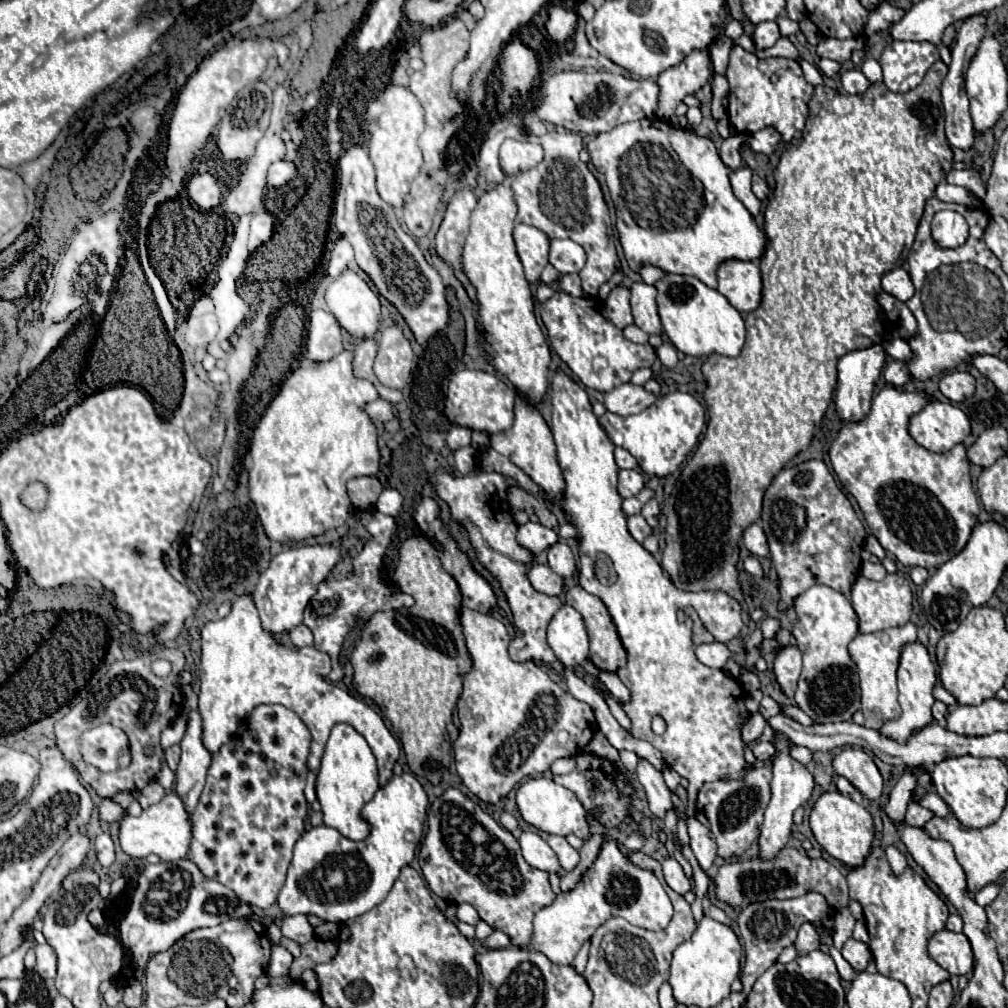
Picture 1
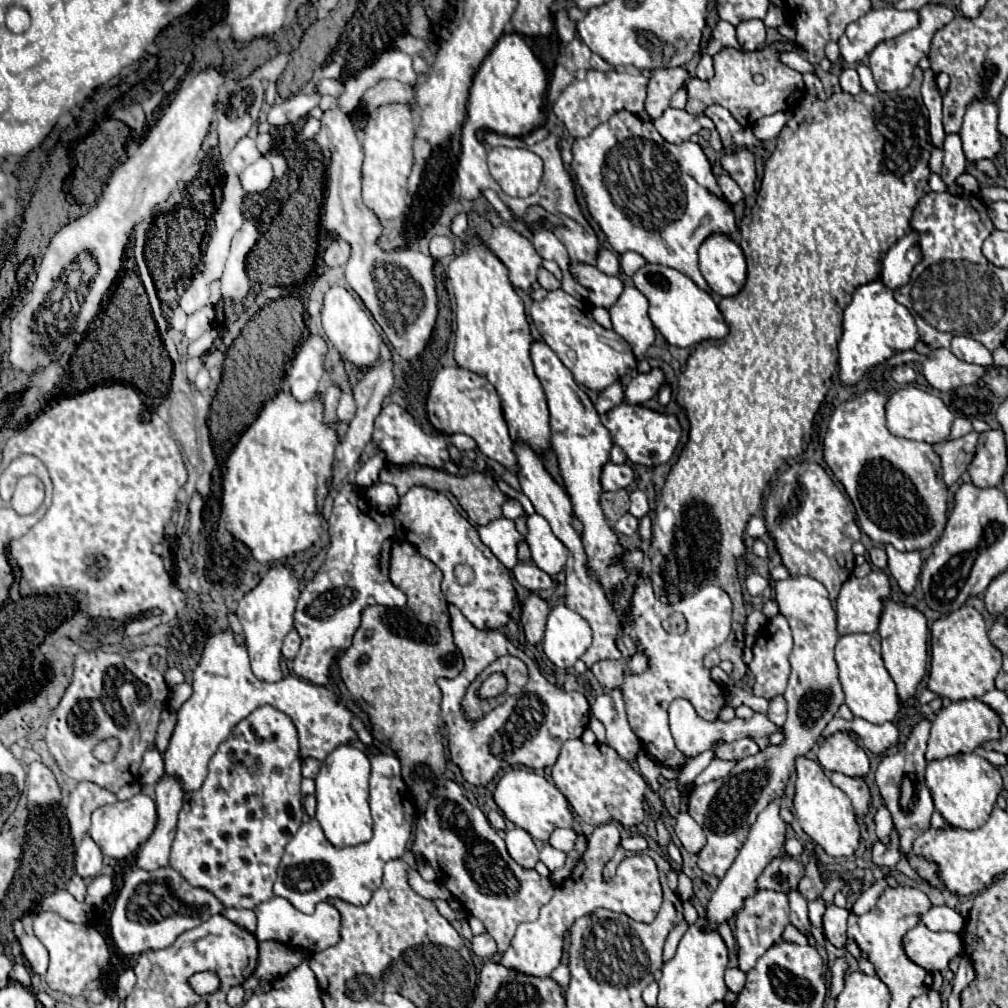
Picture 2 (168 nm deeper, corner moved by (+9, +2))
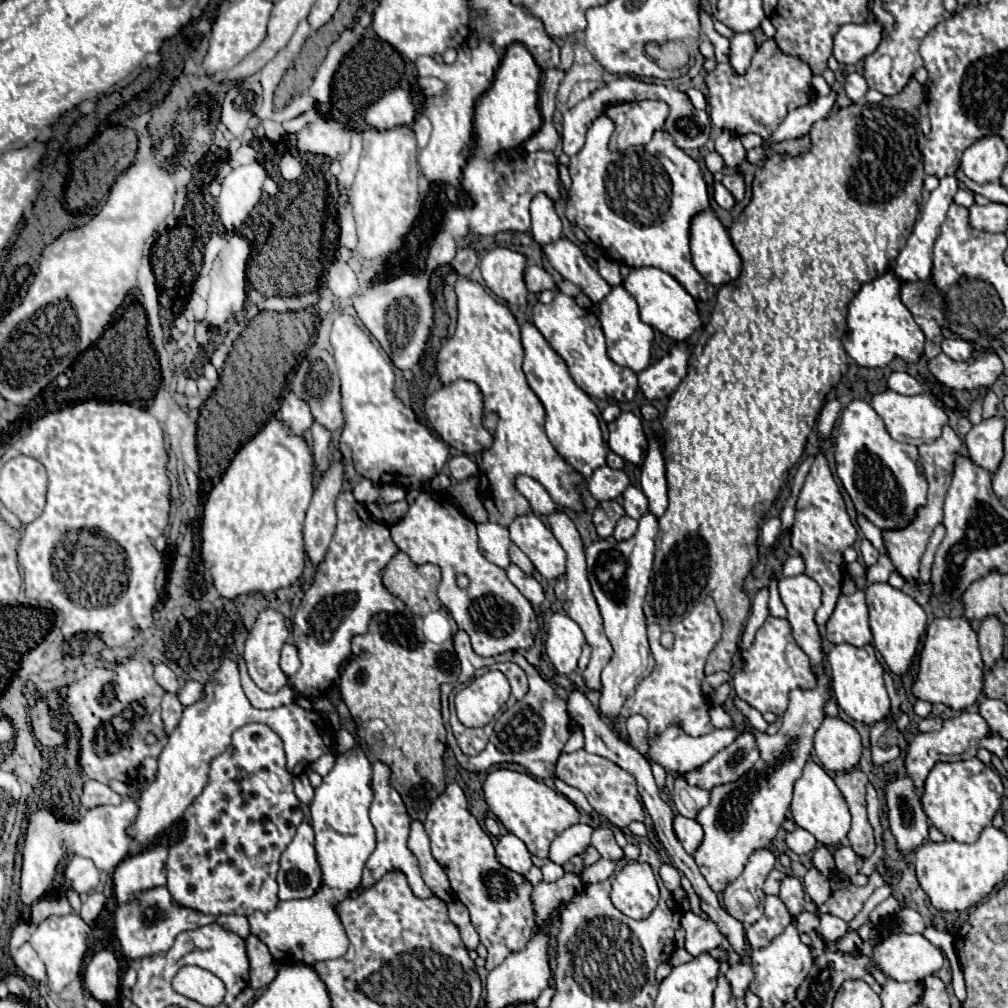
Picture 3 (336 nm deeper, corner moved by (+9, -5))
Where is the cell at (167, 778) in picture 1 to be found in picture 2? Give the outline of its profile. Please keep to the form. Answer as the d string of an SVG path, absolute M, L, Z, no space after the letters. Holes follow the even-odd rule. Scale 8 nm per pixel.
M148 749L142 761L142 771L140 771L140 783L142 785L154 785L162 775L164 775L164 759L156 749Z

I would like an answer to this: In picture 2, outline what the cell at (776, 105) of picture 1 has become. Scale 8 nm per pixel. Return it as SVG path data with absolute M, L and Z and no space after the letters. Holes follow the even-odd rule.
M788 43L768 45L768 69L766 69L766 73L764 73L764 63L758 63L758 73L766 75L766 81L762 85L756 85L752 81L754 67L752 67L748 53L740 53L736 49L722 49L718 55L714 55L714 79L701 81L692 78L686 85L688 98L685 110L690 114L698 114L712 104L722 105L744 127L754 125L754 121L764 117L764 115L770 115L776 111L790 111L796 105L796 101L800 101L804 81L802 81L802 75L798 71L794 71L788 65L778 61L776 49L778 51L792 51L792 47Z

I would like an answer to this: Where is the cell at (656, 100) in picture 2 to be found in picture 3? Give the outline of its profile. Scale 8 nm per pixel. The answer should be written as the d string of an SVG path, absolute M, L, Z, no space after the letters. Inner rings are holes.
M640 100L624 104L608 104L604 116L614 122L610 150L626 150L628 146L648 144L656 130L664 128L668 106L658 100Z

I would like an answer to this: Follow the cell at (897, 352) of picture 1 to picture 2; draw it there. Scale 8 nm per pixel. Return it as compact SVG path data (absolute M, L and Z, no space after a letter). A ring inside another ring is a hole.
M954 337L950 351L966 363L976 363L976 365L982 365L986 369L990 369L994 365L992 353L982 343L974 341L970 337Z

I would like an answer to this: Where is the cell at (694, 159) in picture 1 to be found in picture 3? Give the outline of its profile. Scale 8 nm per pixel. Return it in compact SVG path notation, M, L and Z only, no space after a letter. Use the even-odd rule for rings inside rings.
M598 116L592 126L586 132L586 146L570 158L570 176L572 176L572 190L570 200L566 206L566 218L570 222L576 222L588 238L600 246L608 258L616 262L624 262L626 266L640 268L640 266L654 266L664 272L668 272L672 278L684 286L684 290L698 300L714 302L716 288L708 284L698 272L694 270L692 256L690 256L690 220L710 208L708 188L702 178L700 166L696 160L692 160L684 150L676 148L670 134L660 130L652 136L652 140L646 146L628 148L624 154L610 152L608 140L612 136L614 124L606 116Z

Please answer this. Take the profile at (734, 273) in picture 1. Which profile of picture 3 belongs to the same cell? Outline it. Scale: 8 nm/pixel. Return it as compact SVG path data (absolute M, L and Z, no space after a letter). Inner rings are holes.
M710 208L704 212L698 212L692 218L690 250L692 250L692 264L706 282L710 282L714 286L722 286L722 284L728 284L728 282L738 278L742 260L740 260L740 256L738 256L738 252L736 252L736 248L728 236L726 228L720 224L720 220L716 218L716 214Z

